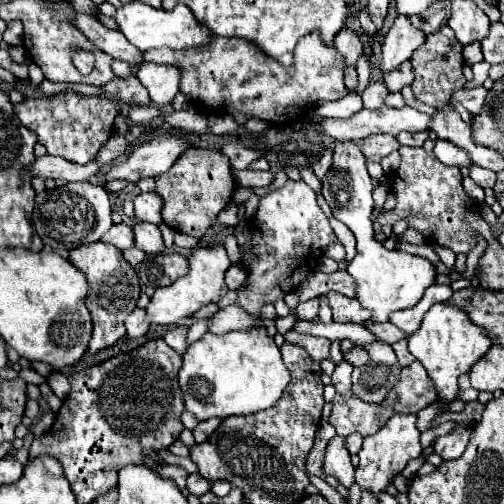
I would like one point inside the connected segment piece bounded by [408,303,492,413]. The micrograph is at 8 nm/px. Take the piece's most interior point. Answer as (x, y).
(448, 344)

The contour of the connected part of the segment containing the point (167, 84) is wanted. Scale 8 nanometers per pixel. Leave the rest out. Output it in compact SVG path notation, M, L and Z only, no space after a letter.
M144 63L136 77L148 89L150 99L156 105L170 105L180 91L180 71L172 65Z

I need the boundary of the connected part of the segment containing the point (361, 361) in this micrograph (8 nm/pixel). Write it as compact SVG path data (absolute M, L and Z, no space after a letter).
M354 345L350 351L346 351L346 353L342 353L344 355L344 359L352 365L352 367L362 367L362 365L366 365L366 361L368 361L368 353L362 349L362 347L358 347L358 345Z

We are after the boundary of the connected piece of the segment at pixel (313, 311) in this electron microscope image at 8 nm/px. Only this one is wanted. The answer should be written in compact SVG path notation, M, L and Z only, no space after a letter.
M318 299L298 303L296 313L298 313L298 319L308 319L308 321L316 319L316 315L318 315Z

